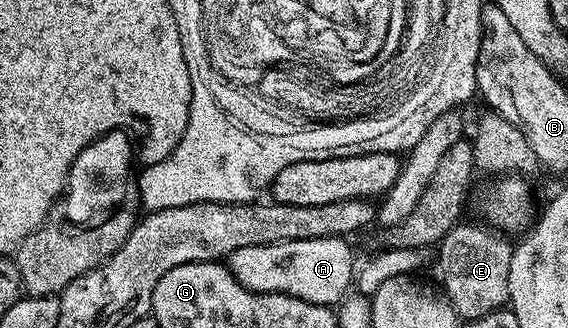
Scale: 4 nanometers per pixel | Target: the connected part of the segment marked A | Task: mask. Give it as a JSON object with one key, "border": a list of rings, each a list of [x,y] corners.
{"border":[[[341,236],[273,242],[265,246],[241,246],[225,263],[241,286],[251,292],[276,292],[305,302],[335,306],[348,295],[357,268],[351,265],[351,248]]]}

